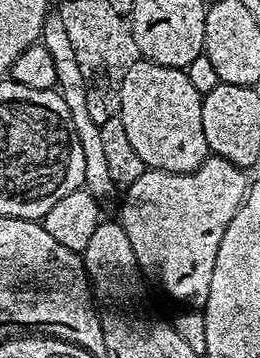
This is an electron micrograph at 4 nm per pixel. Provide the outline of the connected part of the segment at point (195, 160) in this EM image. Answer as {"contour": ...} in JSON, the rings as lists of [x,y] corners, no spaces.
{"contour":[[[139,59],[128,66],[121,77],[118,105],[122,108],[124,132],[146,168],[169,173],[191,173],[200,168],[211,156],[204,139],[203,94],[192,87],[192,79],[188,79],[185,69]]]}

